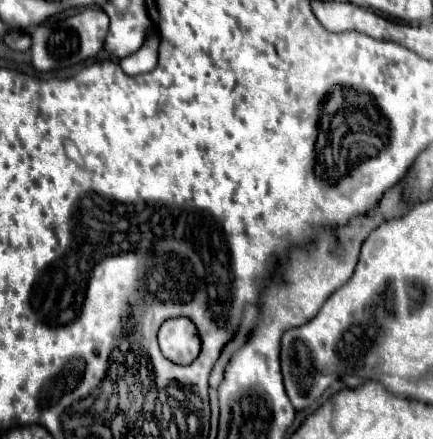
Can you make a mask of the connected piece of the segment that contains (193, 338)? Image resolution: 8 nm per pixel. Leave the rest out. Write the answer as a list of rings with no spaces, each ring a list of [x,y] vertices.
[[[174,317],[164,321],[158,333],[158,343],[166,359],[178,365],[188,365],[200,353],[196,325],[188,317]]]

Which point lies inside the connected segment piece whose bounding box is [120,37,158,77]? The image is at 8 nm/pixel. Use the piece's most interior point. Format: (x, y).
(142, 61)

